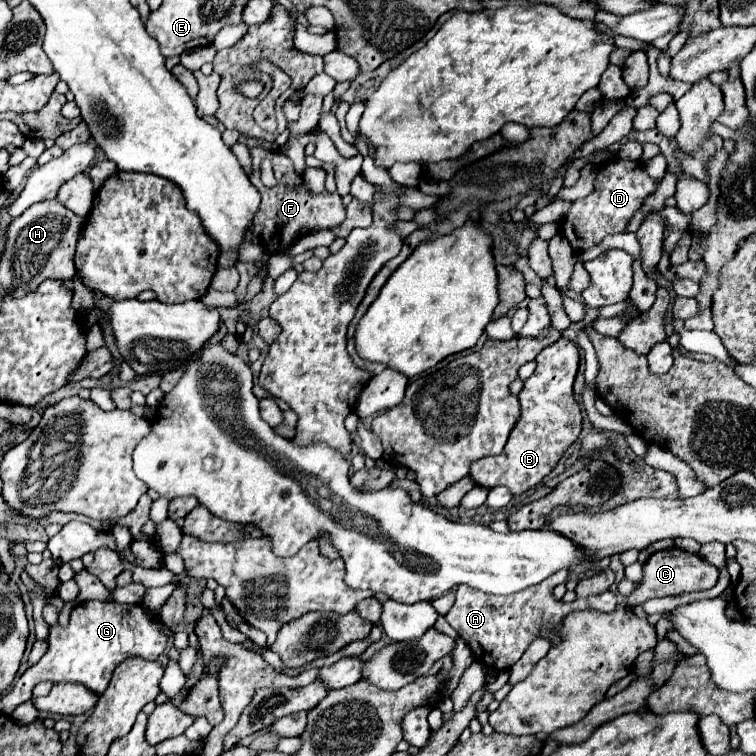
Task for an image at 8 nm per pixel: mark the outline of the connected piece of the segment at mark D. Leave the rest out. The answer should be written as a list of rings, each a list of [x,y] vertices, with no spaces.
[[[612,160],[600,166],[594,192],[588,198],[572,202],[568,216],[562,222],[562,234],[568,238],[574,252],[584,252],[596,244],[600,244],[606,236],[626,232],[632,216],[644,206],[644,200],[656,192],[660,186],[658,180],[650,178],[640,162],[632,160]]]

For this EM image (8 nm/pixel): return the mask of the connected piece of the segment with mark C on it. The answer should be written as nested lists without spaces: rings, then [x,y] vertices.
[[[668,548],[654,552],[646,564],[644,564],[644,586],[636,586],[636,590],[628,596],[628,606],[634,608],[640,602],[654,598],[654,596],[678,596],[686,592],[700,592],[708,590],[718,582],[718,568],[706,562],[702,556],[680,550],[680,548]]]

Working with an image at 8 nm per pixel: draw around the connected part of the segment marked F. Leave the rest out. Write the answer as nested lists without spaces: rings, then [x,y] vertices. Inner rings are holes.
[[[254,148],[254,150],[250,150],[250,154],[254,158],[252,184],[262,194],[262,204],[254,216],[254,224],[262,224],[262,240],[264,240],[264,246],[268,252],[278,252],[282,248],[288,248],[302,234],[304,226],[308,226],[310,232],[316,232],[316,230],[326,230],[326,228],[338,226],[346,218],[346,210],[344,210],[344,204],[342,204],[342,198],[338,192],[334,192],[334,194],[322,192],[320,196],[308,196],[308,188],[302,182],[302,178],[294,172],[294,166],[288,156],[278,154],[278,152],[266,152],[264,148]],[[262,158],[268,158],[272,162],[274,176],[280,184],[276,184],[272,188],[266,188],[260,184],[260,160]]]

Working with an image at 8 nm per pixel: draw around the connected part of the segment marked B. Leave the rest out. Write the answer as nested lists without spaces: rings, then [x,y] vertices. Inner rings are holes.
[[[568,338],[556,340],[536,356],[536,372],[524,382],[524,390],[518,400],[522,416],[514,426],[506,448],[498,456],[480,458],[470,466],[470,478],[484,488],[506,486],[514,496],[524,494],[536,486],[546,474],[554,470],[564,450],[580,434],[582,412],[572,396],[572,384],[578,370],[578,346]]]

